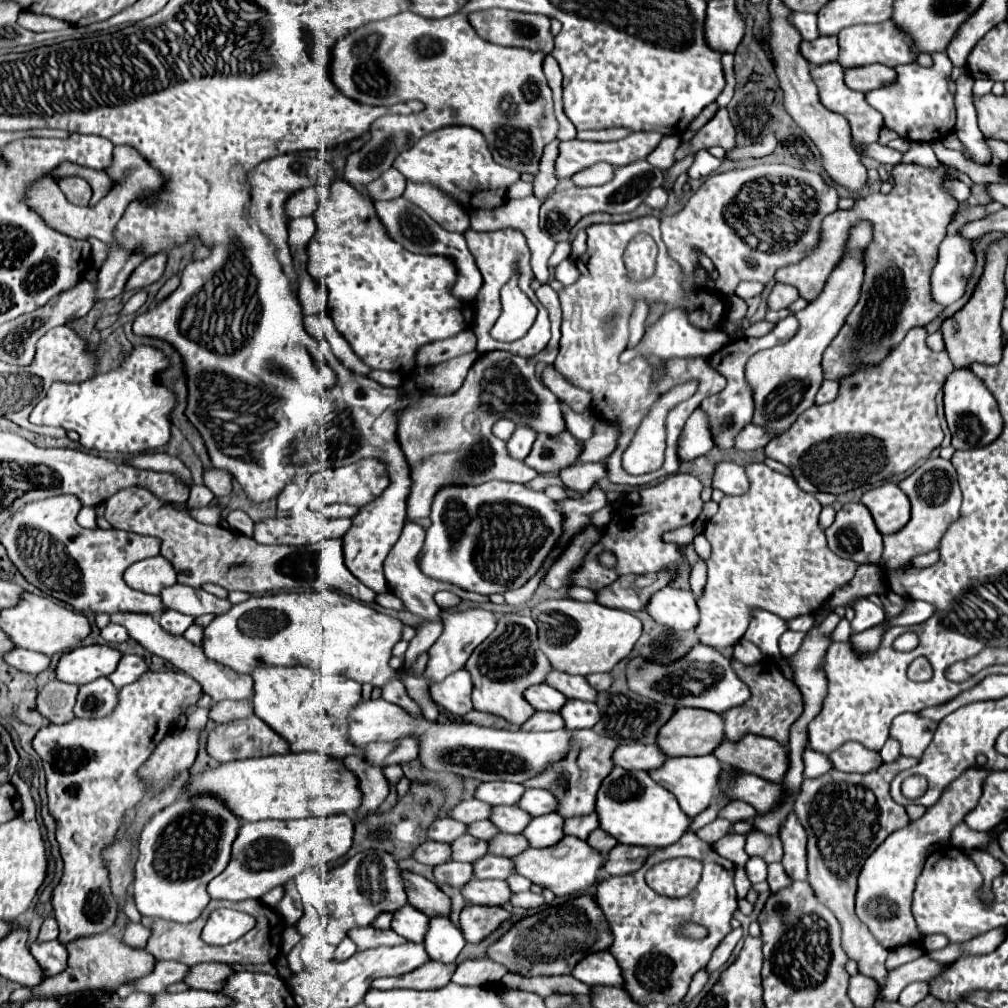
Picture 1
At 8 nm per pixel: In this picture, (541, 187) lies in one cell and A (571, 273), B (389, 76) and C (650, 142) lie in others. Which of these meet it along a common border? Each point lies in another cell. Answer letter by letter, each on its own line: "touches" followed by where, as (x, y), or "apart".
A: apart
B: touches (542, 155)
C: touches (555, 162)

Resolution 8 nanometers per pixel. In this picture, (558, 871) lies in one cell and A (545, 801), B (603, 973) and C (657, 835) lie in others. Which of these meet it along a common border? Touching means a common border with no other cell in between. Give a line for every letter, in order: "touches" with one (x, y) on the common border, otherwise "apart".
A: apart
B: apart
C: apart

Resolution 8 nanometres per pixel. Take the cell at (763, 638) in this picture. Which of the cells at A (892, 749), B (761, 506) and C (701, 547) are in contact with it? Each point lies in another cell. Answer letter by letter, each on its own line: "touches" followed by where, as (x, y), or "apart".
A: apart
B: touches (765, 611)
C: apart

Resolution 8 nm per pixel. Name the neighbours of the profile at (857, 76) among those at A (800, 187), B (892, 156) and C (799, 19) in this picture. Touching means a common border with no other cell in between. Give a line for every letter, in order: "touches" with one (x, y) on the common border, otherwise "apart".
A: apart
B: apart
C: apart

